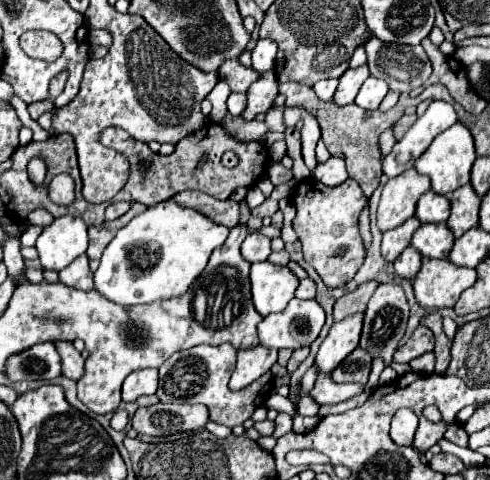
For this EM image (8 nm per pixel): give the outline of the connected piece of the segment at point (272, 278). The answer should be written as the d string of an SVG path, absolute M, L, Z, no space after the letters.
M268 261L252 264L249 277L252 301L261 316L281 312L299 286L299 278L287 266Z

